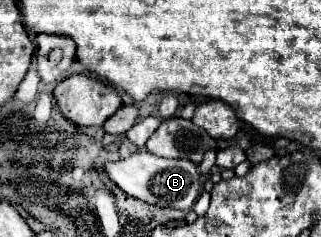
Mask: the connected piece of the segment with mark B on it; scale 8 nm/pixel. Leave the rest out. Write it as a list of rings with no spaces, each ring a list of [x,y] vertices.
[[[140,150],[140,152],[132,154],[130,158],[106,164],[104,170],[112,178],[112,182],[118,188],[122,188],[128,196],[134,196],[134,198],[148,202],[148,204],[190,210],[200,194],[198,168],[190,160],[168,160],[168,158],[154,156],[146,150]]]

